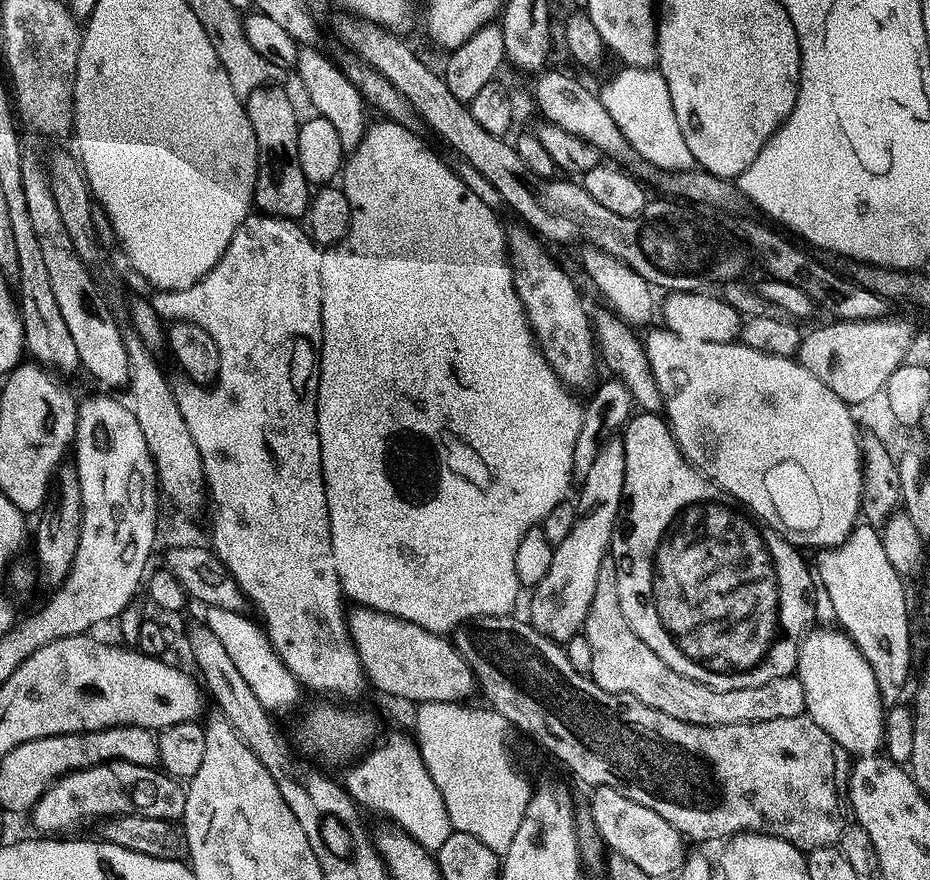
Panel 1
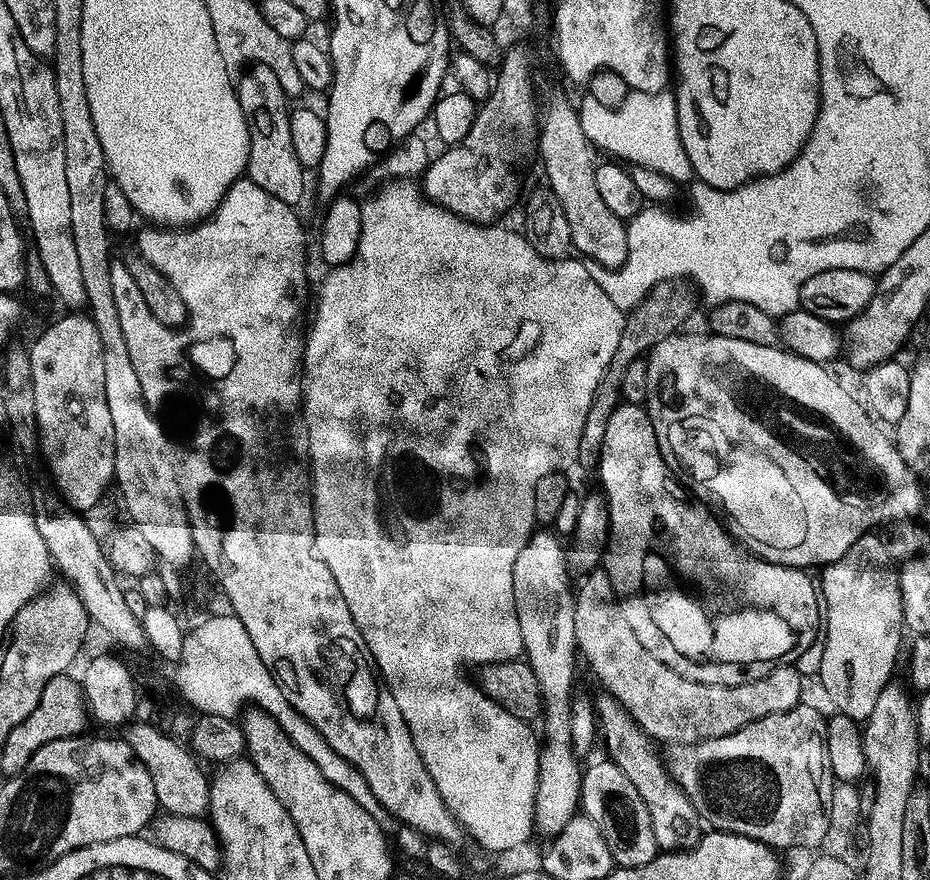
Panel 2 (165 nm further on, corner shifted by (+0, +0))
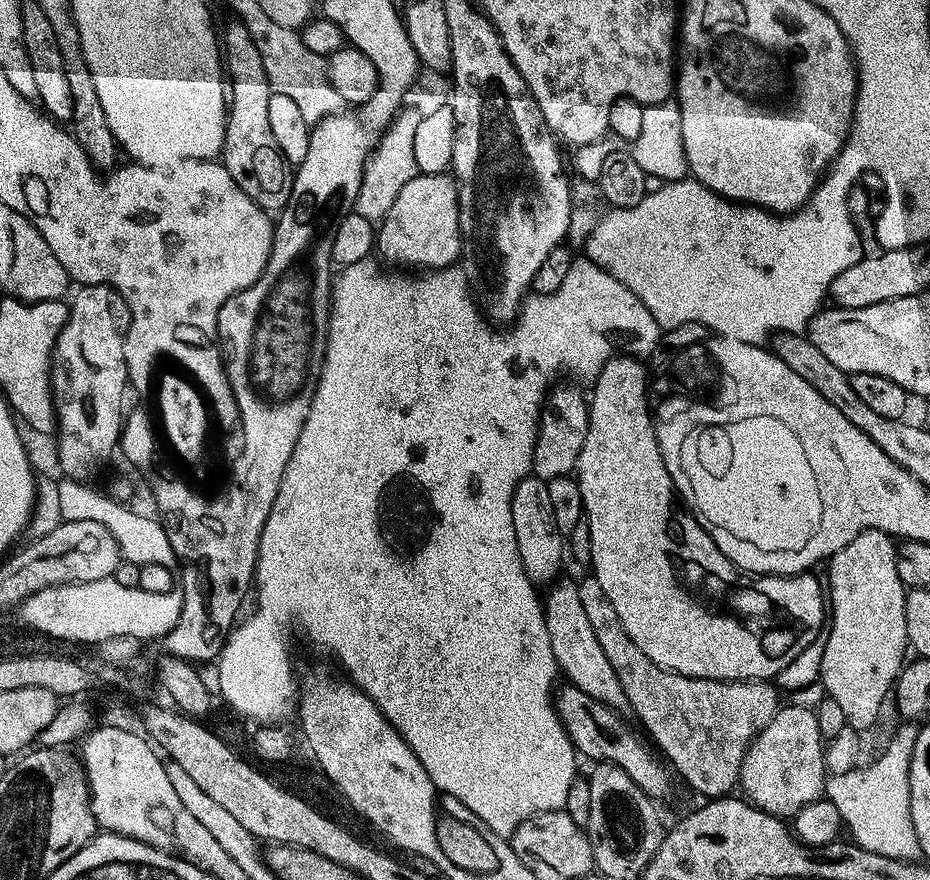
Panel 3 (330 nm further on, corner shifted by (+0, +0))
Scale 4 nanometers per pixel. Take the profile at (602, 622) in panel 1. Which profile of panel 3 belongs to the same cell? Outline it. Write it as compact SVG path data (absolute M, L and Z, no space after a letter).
M586 576L586 579L579 581L579 598L585 609L586 618L589 619L590 626L593 627L598 642L601 643L602 651L606 653L610 666L614 667L614 674L618 674L629 709L633 714L635 712L646 728L649 734L646 730L645 733L650 737L651 743L657 749L664 748L663 759L671 765L679 779L680 776L684 780L689 779L690 787L696 788L700 784L699 778L692 775L695 772L704 772L704 781L700 784L701 790L712 792L708 794L715 794L720 798L727 797L731 793L728 791L737 787L740 767L748 745L770 723L781 707L781 693L777 685L766 680L703 680L683 676L672 672L669 668L658 666L652 659L646 658L646 654L643 654L626 634L625 628L618 621L614 606L606 598L602 586L598 585L595 577Z

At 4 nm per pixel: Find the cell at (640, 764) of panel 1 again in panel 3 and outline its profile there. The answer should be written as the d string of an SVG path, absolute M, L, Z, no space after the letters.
M781 707L770 723L748 745L740 767L739 791L745 792L743 795L747 797L753 808L761 808L764 812L781 818L794 817L796 812L802 810L808 803L814 803L825 795L825 745L818 730L818 718L813 709Z

